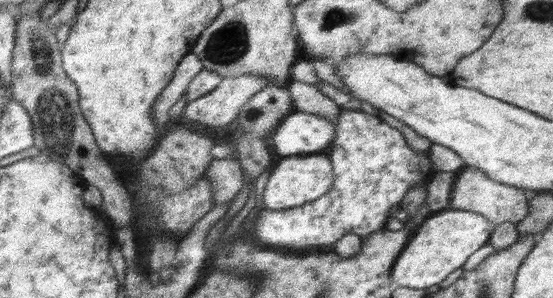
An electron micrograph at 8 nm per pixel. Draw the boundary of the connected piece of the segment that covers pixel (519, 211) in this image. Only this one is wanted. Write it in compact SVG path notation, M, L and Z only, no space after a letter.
M464 165L455 173L457 174L457 180L454 181L450 192L449 208L478 212L496 225L502 222L517 224L528 213L528 198L524 188L517 188L491 180L483 171L468 165Z

